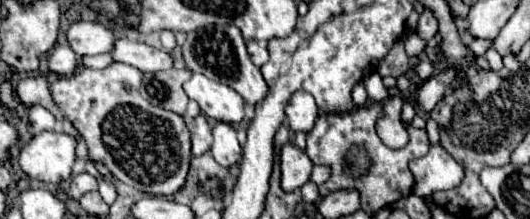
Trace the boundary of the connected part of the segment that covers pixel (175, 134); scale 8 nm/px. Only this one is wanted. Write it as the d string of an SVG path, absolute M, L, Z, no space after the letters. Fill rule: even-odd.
M113 62L109 68L103 68L103 70L81 68L73 76L61 76L57 82L51 84L51 92L53 92L53 102L63 110L69 122L85 138L89 146L89 154L95 162L105 164L111 170L111 174L127 186L133 186L141 192L155 194L155 196L171 196L181 190L189 172L189 160L191 160L189 130L185 120L179 114L157 108L141 96L139 92L141 80L143 80L143 74L137 68L121 62ZM123 82L131 86L129 92L123 88Z

